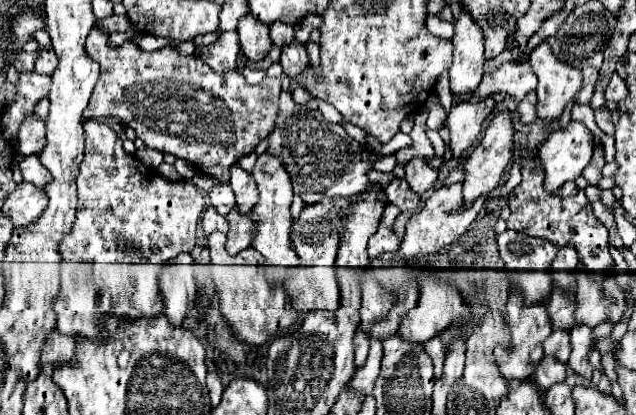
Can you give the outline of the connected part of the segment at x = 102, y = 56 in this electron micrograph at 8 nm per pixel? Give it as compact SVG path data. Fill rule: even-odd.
M93 28L85 50L99 62L100 76L82 117L119 118L131 126L149 148L169 152L199 172L229 182L229 170L275 130L279 114L279 78L263 78L261 86L247 84L239 70L215 72L199 56L183 56L175 46L143 52L133 40L121 48L107 44L109 34Z

